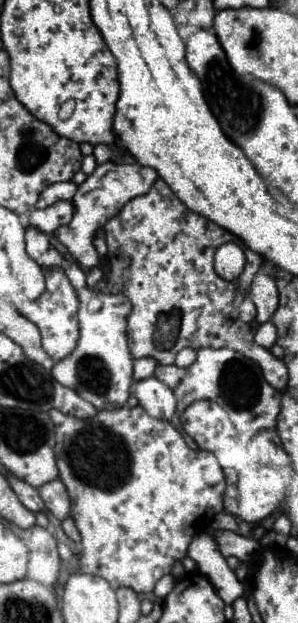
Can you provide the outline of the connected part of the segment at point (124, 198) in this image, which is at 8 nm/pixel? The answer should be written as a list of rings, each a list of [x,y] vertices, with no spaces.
[[[102,163],[96,167],[96,171],[92,175],[88,175],[88,179],[78,187],[76,195],[74,195],[74,207],[76,213],[72,217],[72,221],[64,227],[58,229],[58,239],[60,243],[64,243],[70,251],[70,255],[84,267],[84,269],[92,269],[100,263],[100,257],[92,245],[92,237],[94,231],[104,225],[108,219],[112,219],[130,199],[148,193],[148,189],[154,185],[154,181],[158,179],[158,173],[150,167],[142,167],[138,163]]]

